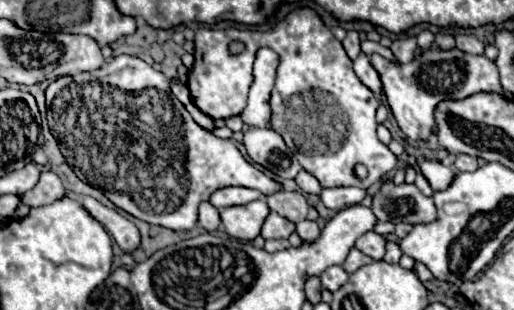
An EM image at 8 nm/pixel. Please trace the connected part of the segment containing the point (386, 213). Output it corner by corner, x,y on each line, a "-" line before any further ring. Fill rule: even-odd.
384,182
380,186
380,190
374,194
370,208
376,212
378,220
382,220
382,222
390,220
394,224
404,222
404,224
416,226
416,224
428,224
428,222
436,220
436,206
434,206
432,196
424,196
414,184
400,184
400,186
396,186
392,182

